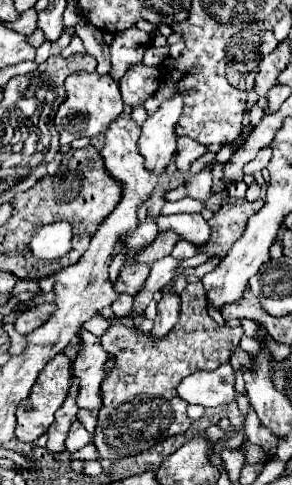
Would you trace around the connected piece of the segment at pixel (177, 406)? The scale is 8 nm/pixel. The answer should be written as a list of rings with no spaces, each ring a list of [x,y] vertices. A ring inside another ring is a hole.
[[[189,282],[179,298],[179,322],[163,340],[153,342],[155,338],[151,334],[139,334],[135,328],[125,328],[119,322],[113,322],[109,332],[101,336],[103,348],[115,358],[115,368],[101,384],[103,406],[97,414],[93,434],[93,444],[101,460],[113,462],[135,456],[169,436],[183,434],[191,426],[191,420],[187,416],[187,404],[177,396],[177,384],[197,370],[215,370],[239,346],[243,328],[219,326],[207,314],[201,282]]]

